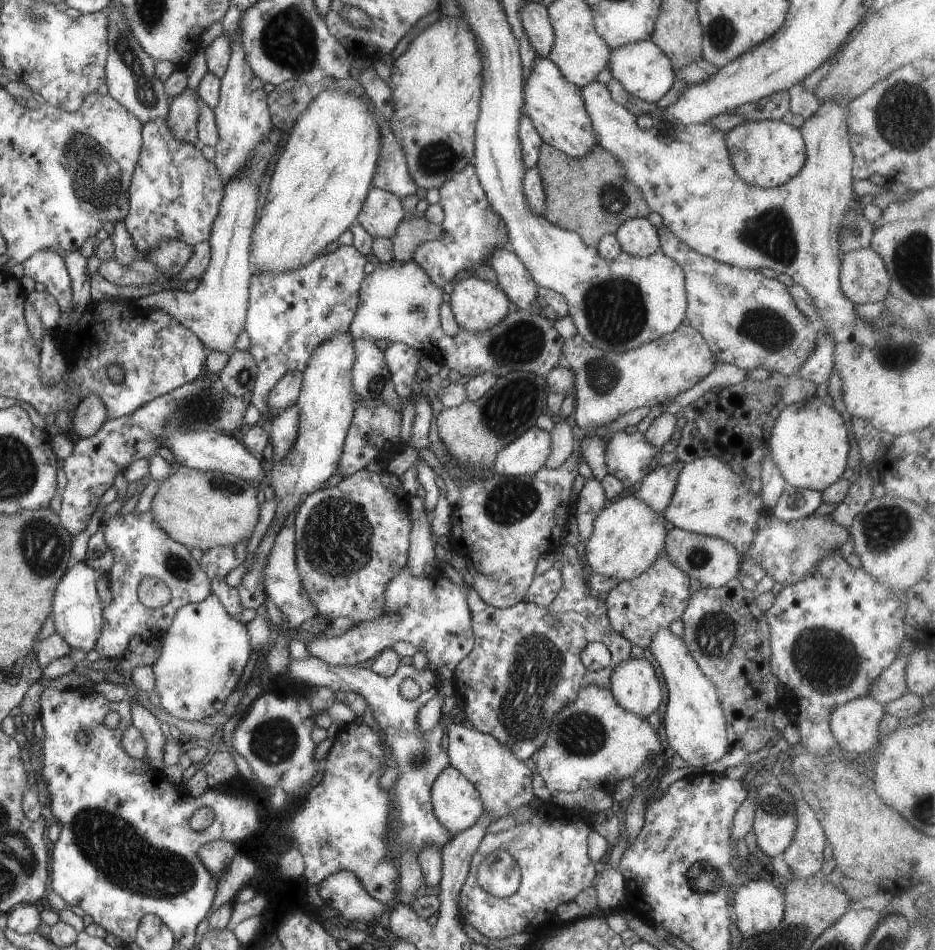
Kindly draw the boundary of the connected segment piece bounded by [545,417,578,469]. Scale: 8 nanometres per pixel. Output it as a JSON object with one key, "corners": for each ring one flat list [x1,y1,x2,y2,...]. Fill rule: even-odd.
{"corners":[[562,417,555,418,555,426,551,430,552,450,546,459,545,467,555,469,562,466,568,456,574,451,574,443,577,439,577,429,570,427,570,424]]}

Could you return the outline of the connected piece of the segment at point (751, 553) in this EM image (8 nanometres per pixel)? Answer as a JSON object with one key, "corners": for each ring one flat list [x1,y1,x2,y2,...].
{"corners":[[773,514,760,517,754,542,746,550,743,560,752,560,767,574,782,585,796,584,804,576,814,572,814,566,826,558,826,554,834,548,841,548,851,535,849,528,844,528,830,520,830,514,813,515,800,520,786,522]]}

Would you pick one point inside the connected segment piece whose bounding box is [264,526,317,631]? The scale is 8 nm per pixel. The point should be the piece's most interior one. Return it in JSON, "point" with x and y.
{"point":[282,583]}

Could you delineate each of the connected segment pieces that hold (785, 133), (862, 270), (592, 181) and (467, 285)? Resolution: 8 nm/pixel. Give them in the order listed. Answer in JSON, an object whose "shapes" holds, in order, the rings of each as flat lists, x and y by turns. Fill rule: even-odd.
{"shapes":[[[777,119,738,124,726,131,725,139,736,174,747,184,765,189,788,182,806,161,806,146,800,129]],[[871,246,848,251,843,256,840,288,855,305,884,301,890,282,884,261]],[[543,142,537,166,546,195,544,216,556,226,578,233,589,247,596,249,604,235,616,233,629,218,647,217,652,211,642,192,627,178,620,160,599,144,588,156,573,158]],[[464,273,454,282,454,292,446,297,453,314,462,329,472,332,486,332,506,318,510,308,507,294,493,284,477,277,474,273]]]}

